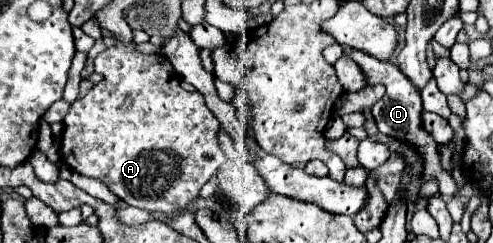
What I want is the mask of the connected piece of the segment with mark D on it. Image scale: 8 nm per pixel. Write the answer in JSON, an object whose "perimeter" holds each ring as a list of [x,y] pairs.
{"perimeter":[[[346,50],[346,54],[352,56],[352,60],[362,68],[362,72],[366,74],[368,84],[384,84],[386,86],[386,94],[384,98],[378,100],[378,104],[372,106],[372,116],[376,118],[376,126],[382,134],[396,138],[400,142],[410,144],[424,160],[424,174],[422,174],[422,182],[430,182],[436,180],[438,182],[438,192],[442,196],[454,196],[456,192],[456,184],[452,180],[452,176],[442,168],[440,164],[440,152],[438,152],[438,144],[436,140],[428,134],[422,132],[422,98],[420,98],[420,90],[414,88],[414,84],[410,84],[410,80],[406,80],[406,74],[394,64],[394,66],[386,66],[386,62],[374,60],[372,56],[368,56],[366,52],[358,52],[358,50]]]}

